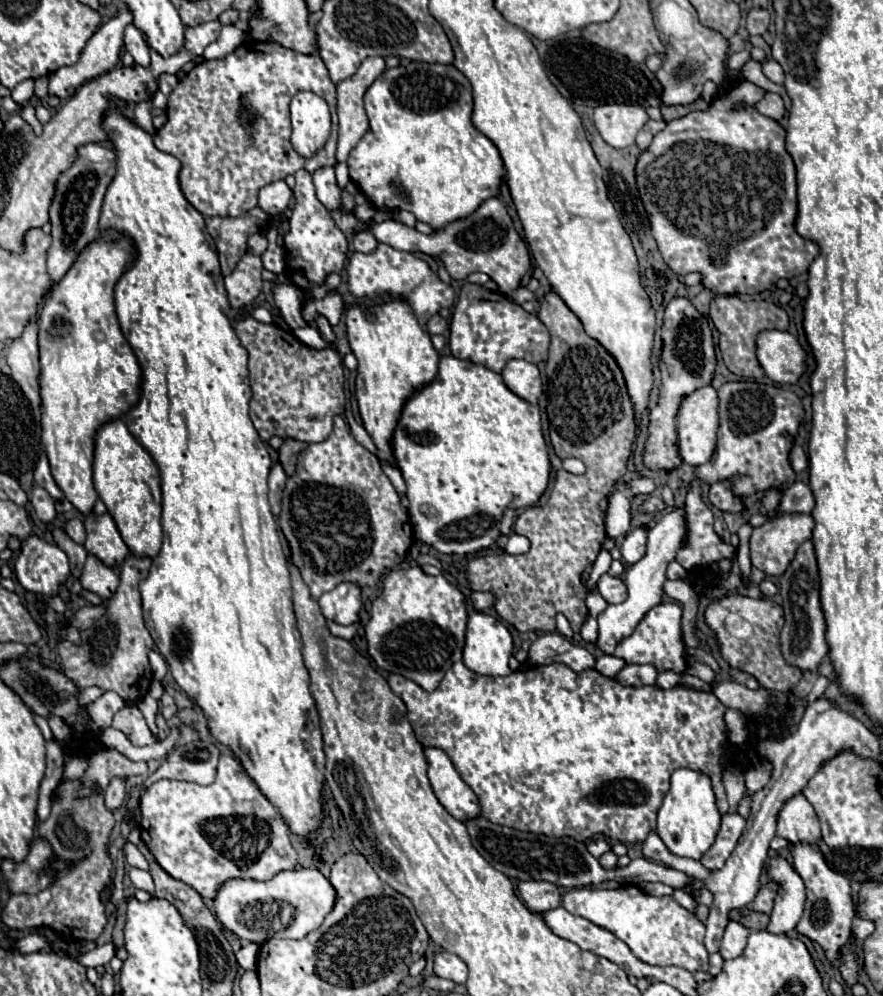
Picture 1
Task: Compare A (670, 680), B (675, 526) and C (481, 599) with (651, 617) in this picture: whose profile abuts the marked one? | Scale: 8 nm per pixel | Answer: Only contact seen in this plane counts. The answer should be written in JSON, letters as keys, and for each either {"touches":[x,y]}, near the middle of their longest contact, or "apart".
{"A":{"touches":[670,670]},"B":{"touches":[636,626]},"C":"apart"}

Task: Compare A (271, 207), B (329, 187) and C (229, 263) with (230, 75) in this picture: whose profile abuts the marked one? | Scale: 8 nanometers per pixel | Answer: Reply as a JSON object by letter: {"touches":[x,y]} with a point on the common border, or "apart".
{"A":{"touches":[265,186]},"B":{"touches":[322,167]},"C":{"touches":[232,216]}}

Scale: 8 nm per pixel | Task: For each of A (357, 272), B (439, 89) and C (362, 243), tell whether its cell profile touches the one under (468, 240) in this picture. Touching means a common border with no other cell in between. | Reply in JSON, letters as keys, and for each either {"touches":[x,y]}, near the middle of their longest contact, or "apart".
{"A":{"touches":[396,248]},"B":{"touches":[467,216]},"C":{"touches":[373,235]}}

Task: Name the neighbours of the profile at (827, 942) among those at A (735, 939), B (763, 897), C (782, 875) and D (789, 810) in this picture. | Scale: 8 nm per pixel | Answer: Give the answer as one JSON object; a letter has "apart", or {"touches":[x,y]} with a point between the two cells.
{"A":"apart","B":"apart","C":{"touches":[805,893]},"D":{"touches":[803,841]}}

